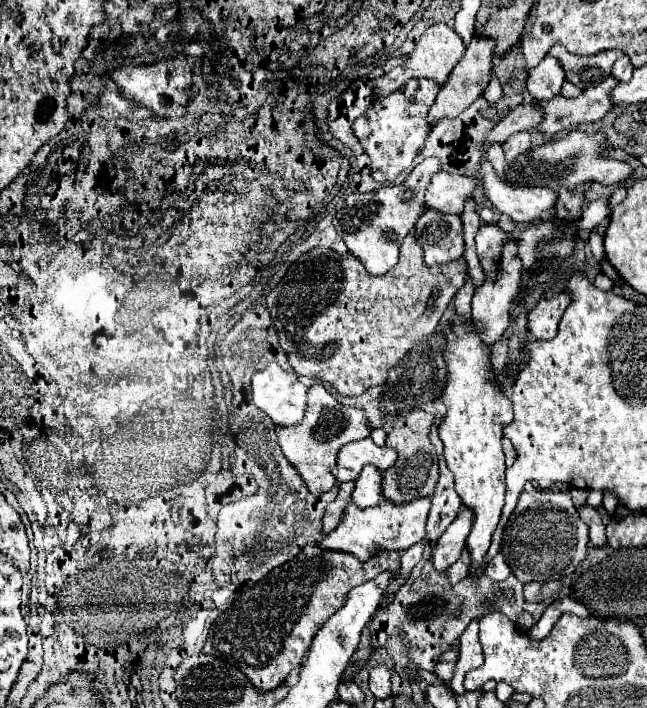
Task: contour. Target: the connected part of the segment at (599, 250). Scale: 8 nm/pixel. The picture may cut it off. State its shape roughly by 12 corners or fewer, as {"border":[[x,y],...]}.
{"border":[[595,232],[588,238],[597,262],[605,258],[603,239]]}

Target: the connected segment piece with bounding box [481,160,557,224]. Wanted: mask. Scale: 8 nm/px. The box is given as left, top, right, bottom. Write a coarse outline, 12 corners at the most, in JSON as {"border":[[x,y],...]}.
{"border":[[481,164],[483,194],[517,224],[535,222],[557,194],[513,186],[507,174]]}

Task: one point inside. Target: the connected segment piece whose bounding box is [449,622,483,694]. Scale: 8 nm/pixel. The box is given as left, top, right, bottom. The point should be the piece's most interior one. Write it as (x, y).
(470, 656)

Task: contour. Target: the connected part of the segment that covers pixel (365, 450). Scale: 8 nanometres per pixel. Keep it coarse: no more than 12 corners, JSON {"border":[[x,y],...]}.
{"border":[[371,438],[343,446],[333,476],[353,482],[371,464],[387,470],[397,454]]}

